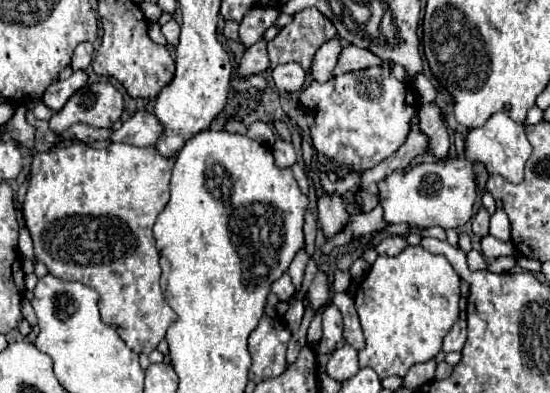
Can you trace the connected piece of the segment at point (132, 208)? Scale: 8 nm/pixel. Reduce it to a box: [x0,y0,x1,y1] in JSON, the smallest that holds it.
[23,144,175,354]

